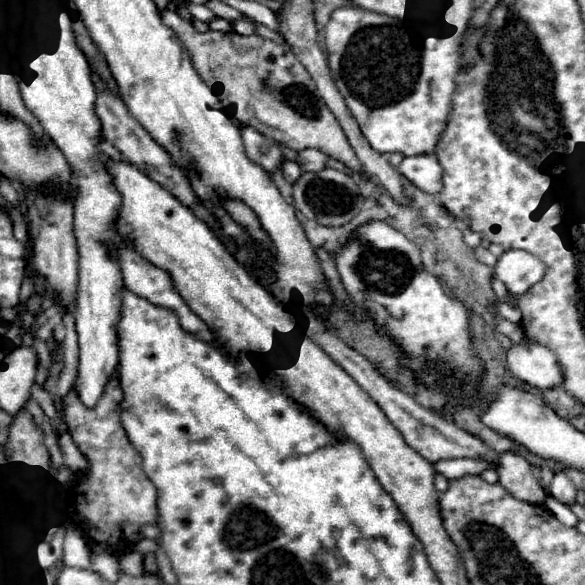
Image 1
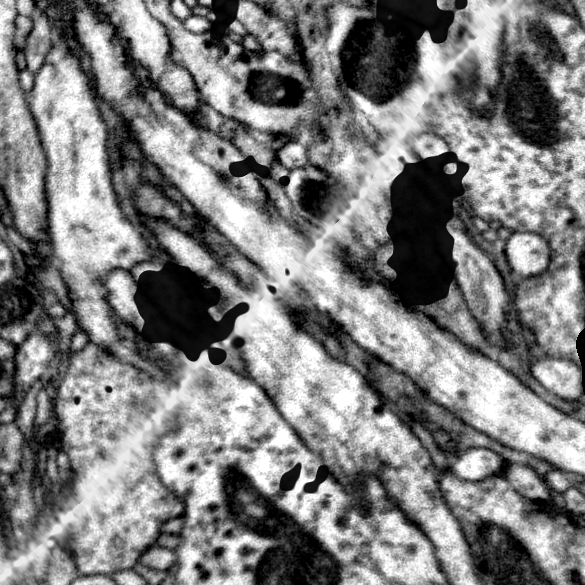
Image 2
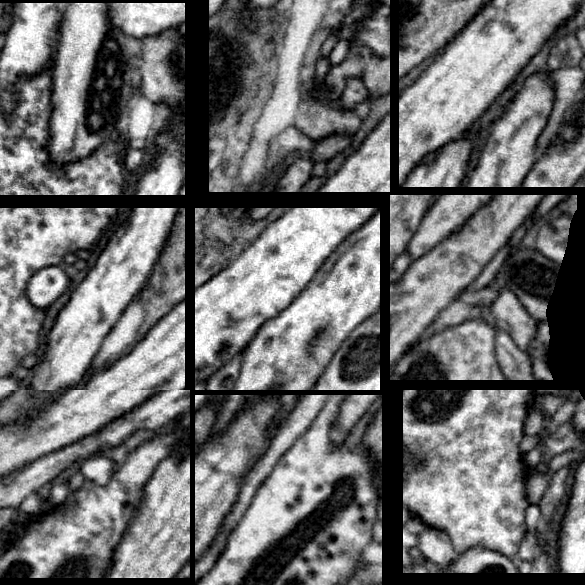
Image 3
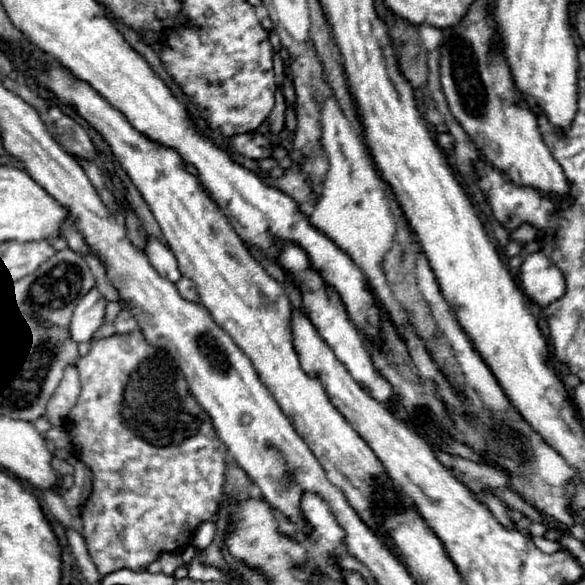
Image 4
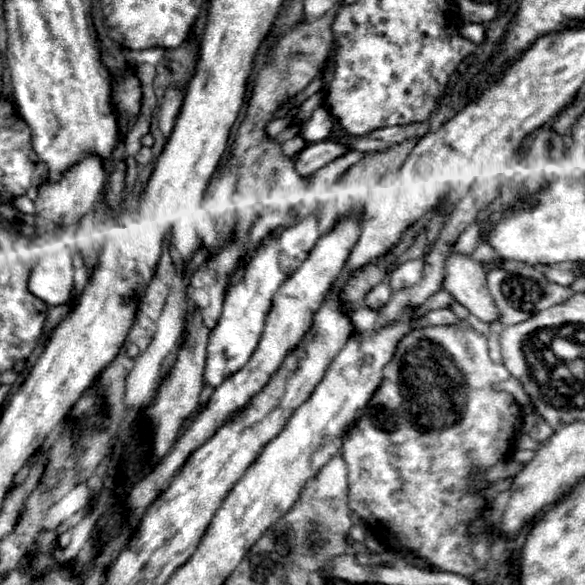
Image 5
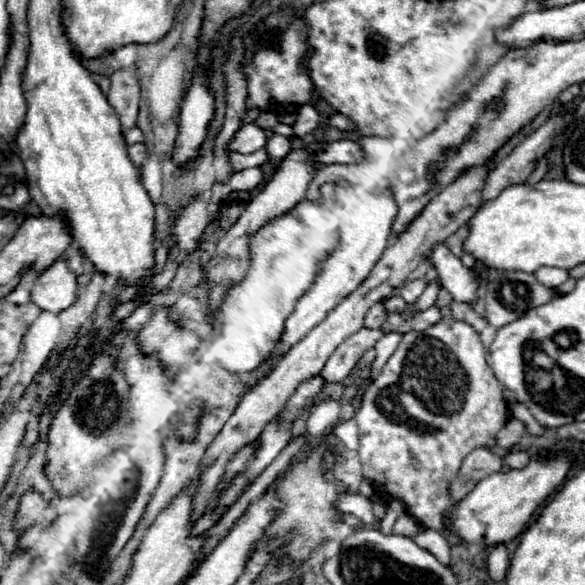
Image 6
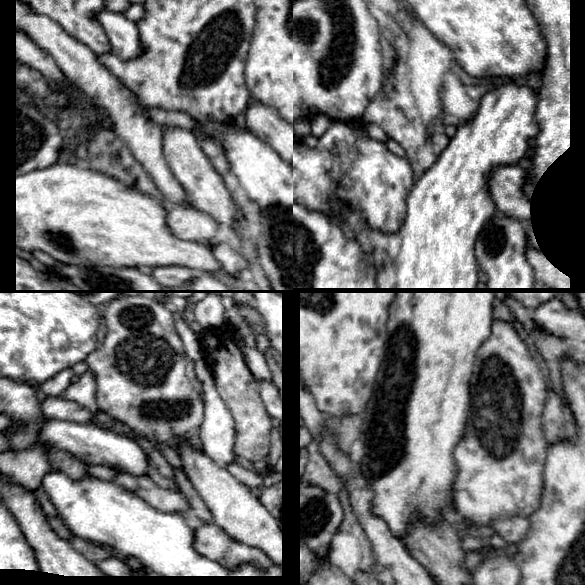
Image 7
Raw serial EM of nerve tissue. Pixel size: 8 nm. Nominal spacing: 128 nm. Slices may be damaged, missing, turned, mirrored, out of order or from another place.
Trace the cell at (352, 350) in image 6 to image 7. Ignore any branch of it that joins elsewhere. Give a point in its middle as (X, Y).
(276, 408)

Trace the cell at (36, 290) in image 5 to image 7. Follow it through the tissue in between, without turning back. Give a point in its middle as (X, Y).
(501, 245)

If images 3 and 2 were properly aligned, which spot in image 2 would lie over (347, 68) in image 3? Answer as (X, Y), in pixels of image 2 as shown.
(242, 70)

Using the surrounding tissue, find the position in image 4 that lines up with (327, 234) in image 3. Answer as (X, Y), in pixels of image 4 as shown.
(245, 222)

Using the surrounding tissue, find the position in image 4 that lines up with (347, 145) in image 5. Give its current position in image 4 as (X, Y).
(249, 147)

